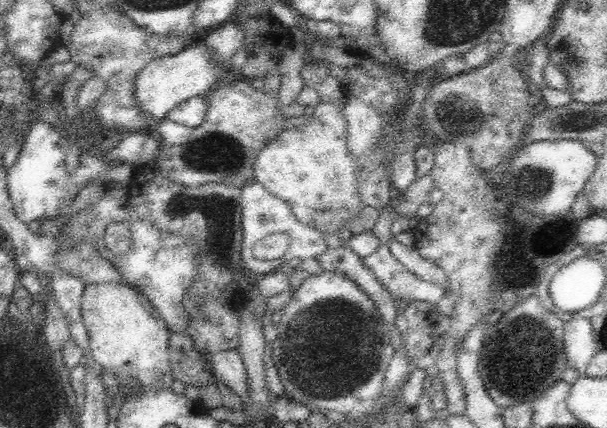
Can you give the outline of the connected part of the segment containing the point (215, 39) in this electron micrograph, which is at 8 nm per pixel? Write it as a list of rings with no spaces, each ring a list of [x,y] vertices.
[[[235,21],[223,22],[219,27],[215,27],[213,32],[207,34],[205,44],[215,60],[229,63],[235,51],[243,46],[245,35],[244,30]]]

